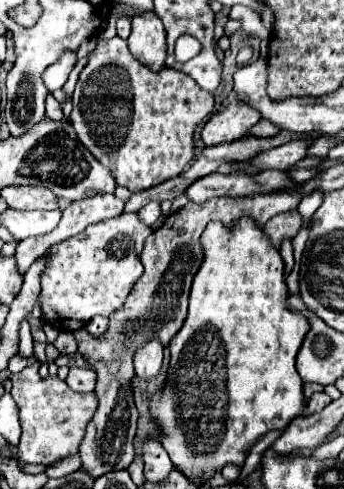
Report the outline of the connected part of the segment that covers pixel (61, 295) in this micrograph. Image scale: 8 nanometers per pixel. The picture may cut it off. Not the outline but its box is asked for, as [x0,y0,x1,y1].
[40,213,152,331]

